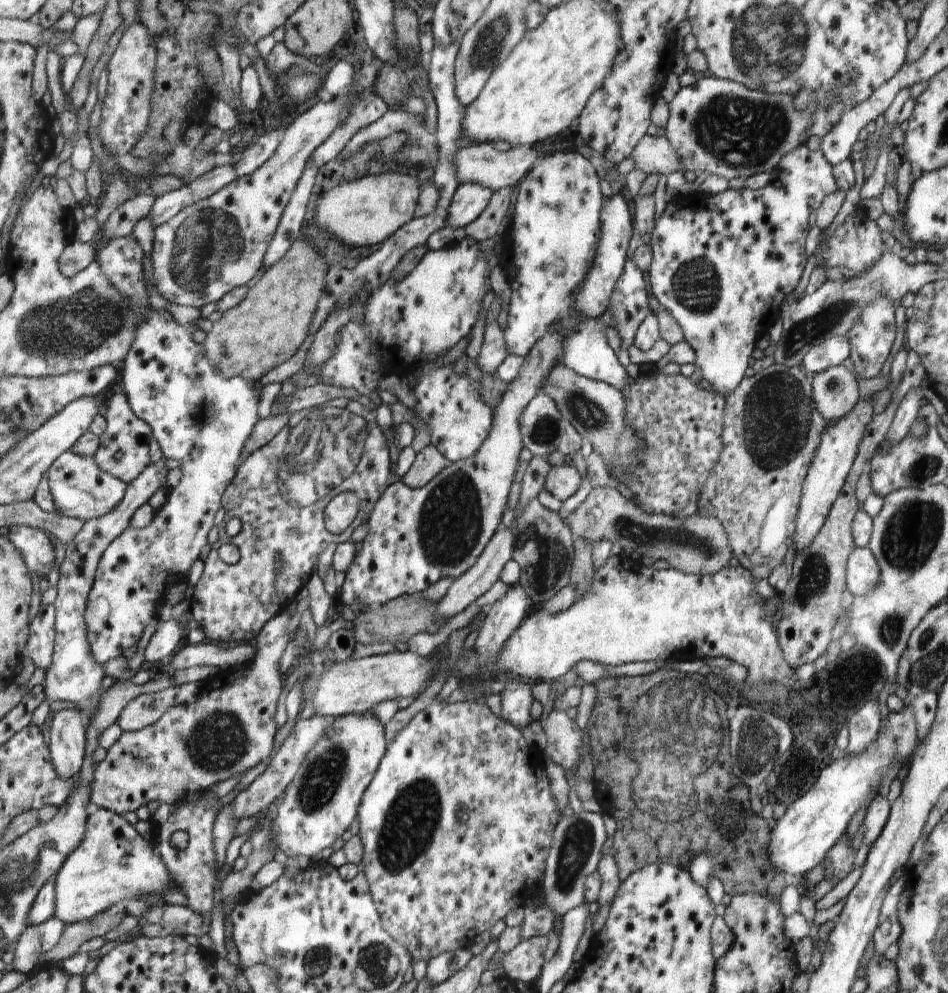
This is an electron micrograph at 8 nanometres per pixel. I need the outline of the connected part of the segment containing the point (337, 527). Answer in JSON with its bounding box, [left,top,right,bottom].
[324,491,360,534]

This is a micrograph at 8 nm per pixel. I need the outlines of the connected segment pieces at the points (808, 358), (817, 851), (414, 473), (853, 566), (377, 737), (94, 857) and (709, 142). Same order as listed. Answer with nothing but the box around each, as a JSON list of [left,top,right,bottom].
[[802,334,849,376],[766,709,919,879],[403,445,446,489],[845,547,879,595],[272,711,385,858],[52,807,174,924],[663,76,818,179]]

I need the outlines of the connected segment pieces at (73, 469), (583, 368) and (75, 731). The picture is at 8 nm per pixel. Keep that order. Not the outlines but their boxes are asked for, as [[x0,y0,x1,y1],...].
[[46,450,127,521],[563,318,632,392],[48,709,87,780]]

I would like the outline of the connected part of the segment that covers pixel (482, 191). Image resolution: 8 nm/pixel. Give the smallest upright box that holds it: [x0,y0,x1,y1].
[444,183,492,228]

